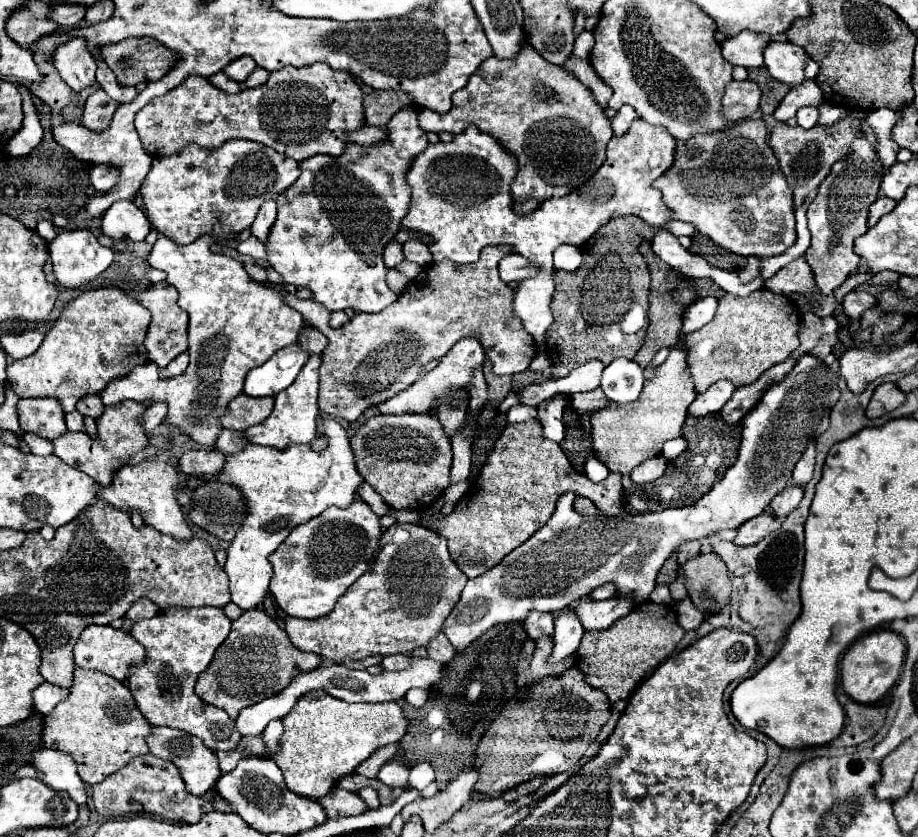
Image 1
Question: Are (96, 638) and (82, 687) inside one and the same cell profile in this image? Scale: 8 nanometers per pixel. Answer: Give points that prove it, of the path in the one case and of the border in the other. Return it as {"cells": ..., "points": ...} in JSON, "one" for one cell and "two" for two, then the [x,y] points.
{"cells":"two","points":[[76,666],[82,667],[84,670],[101,671],[101,673],[110,675],[112,678],[118,679],[119,681],[124,681]]}

